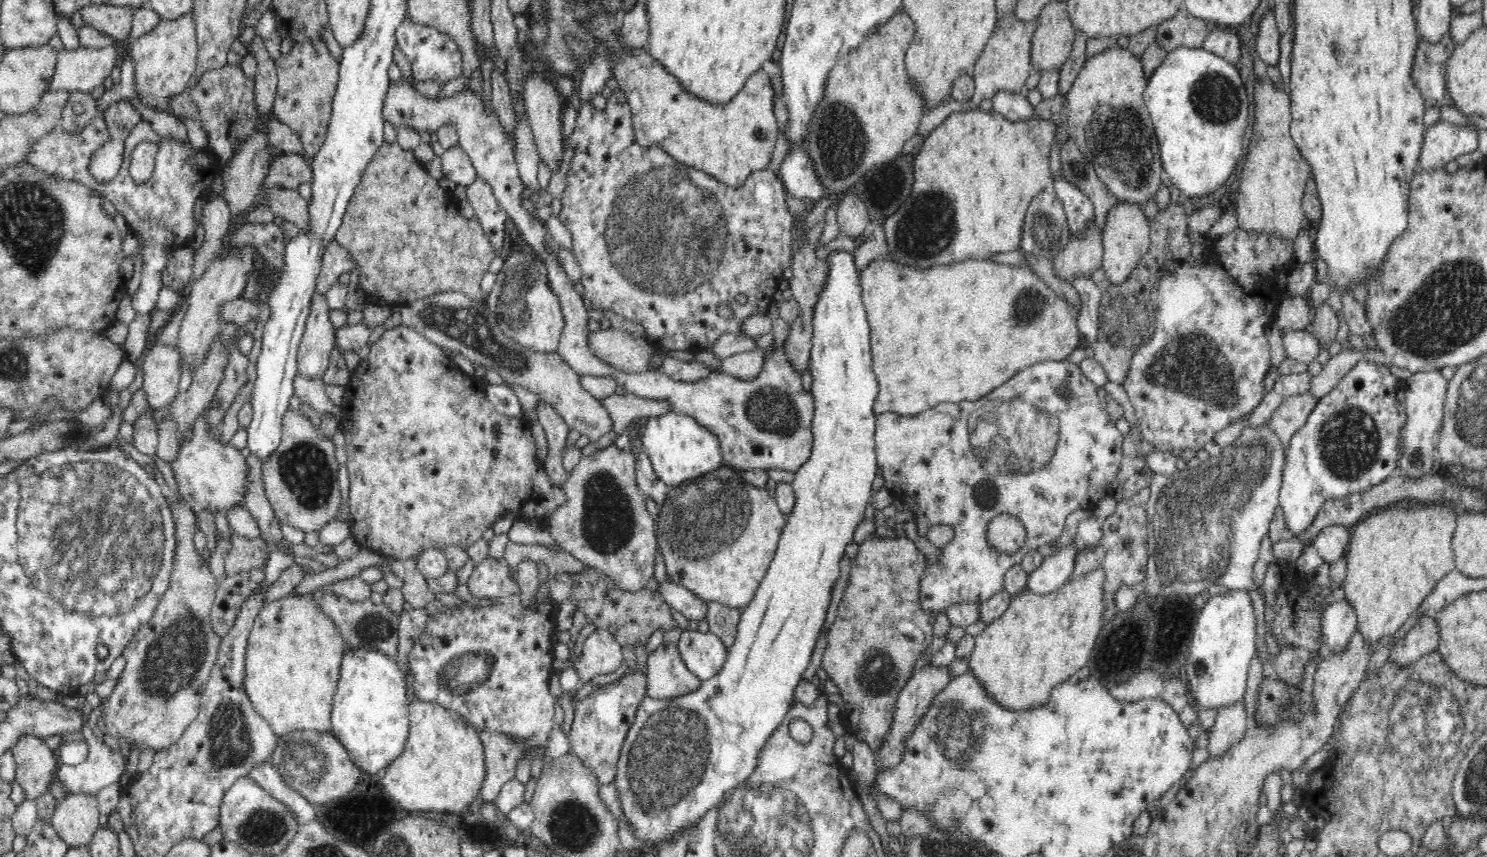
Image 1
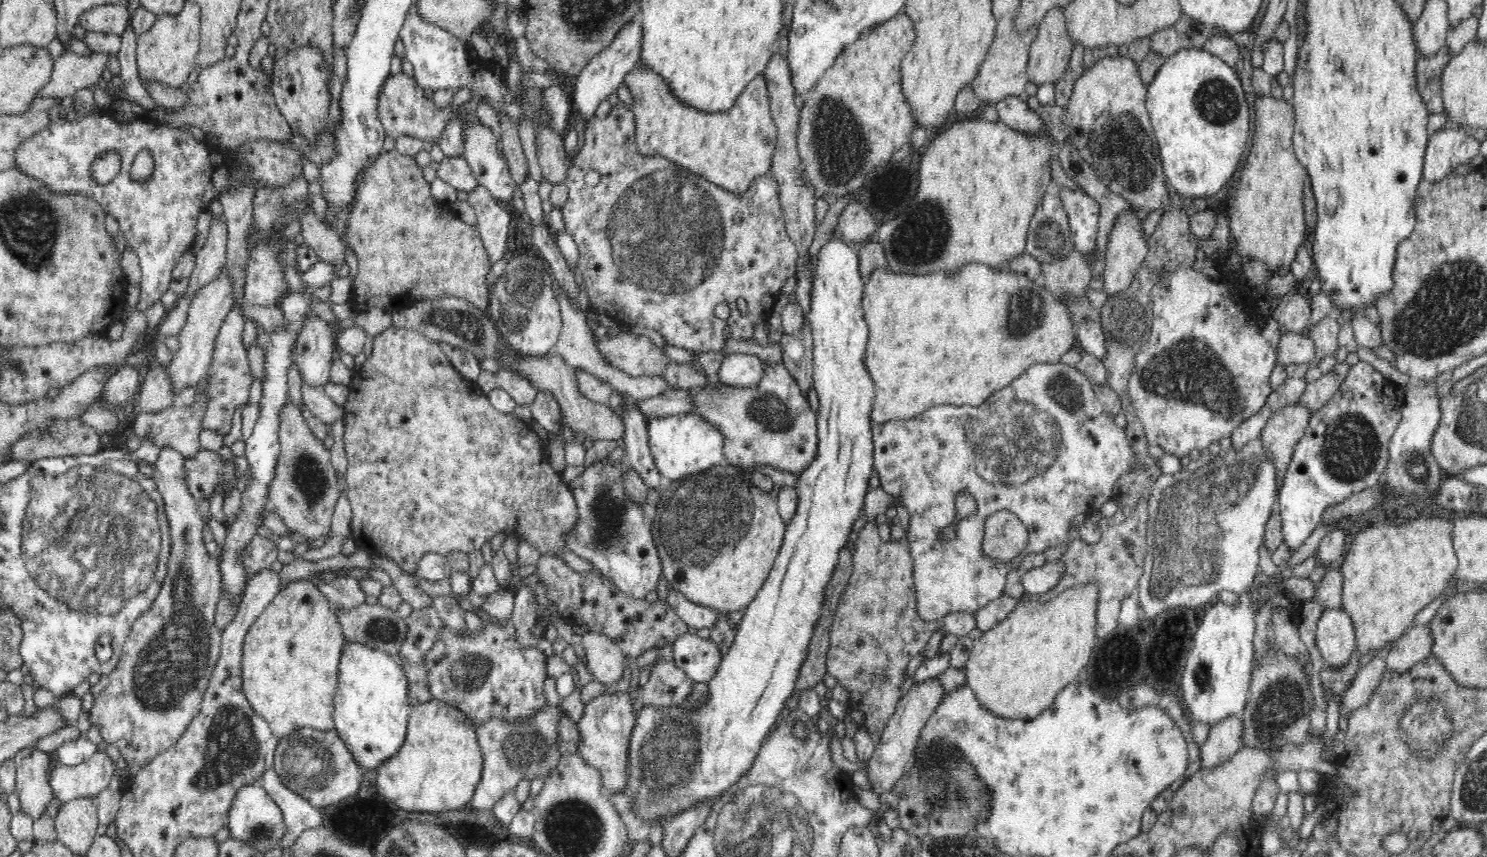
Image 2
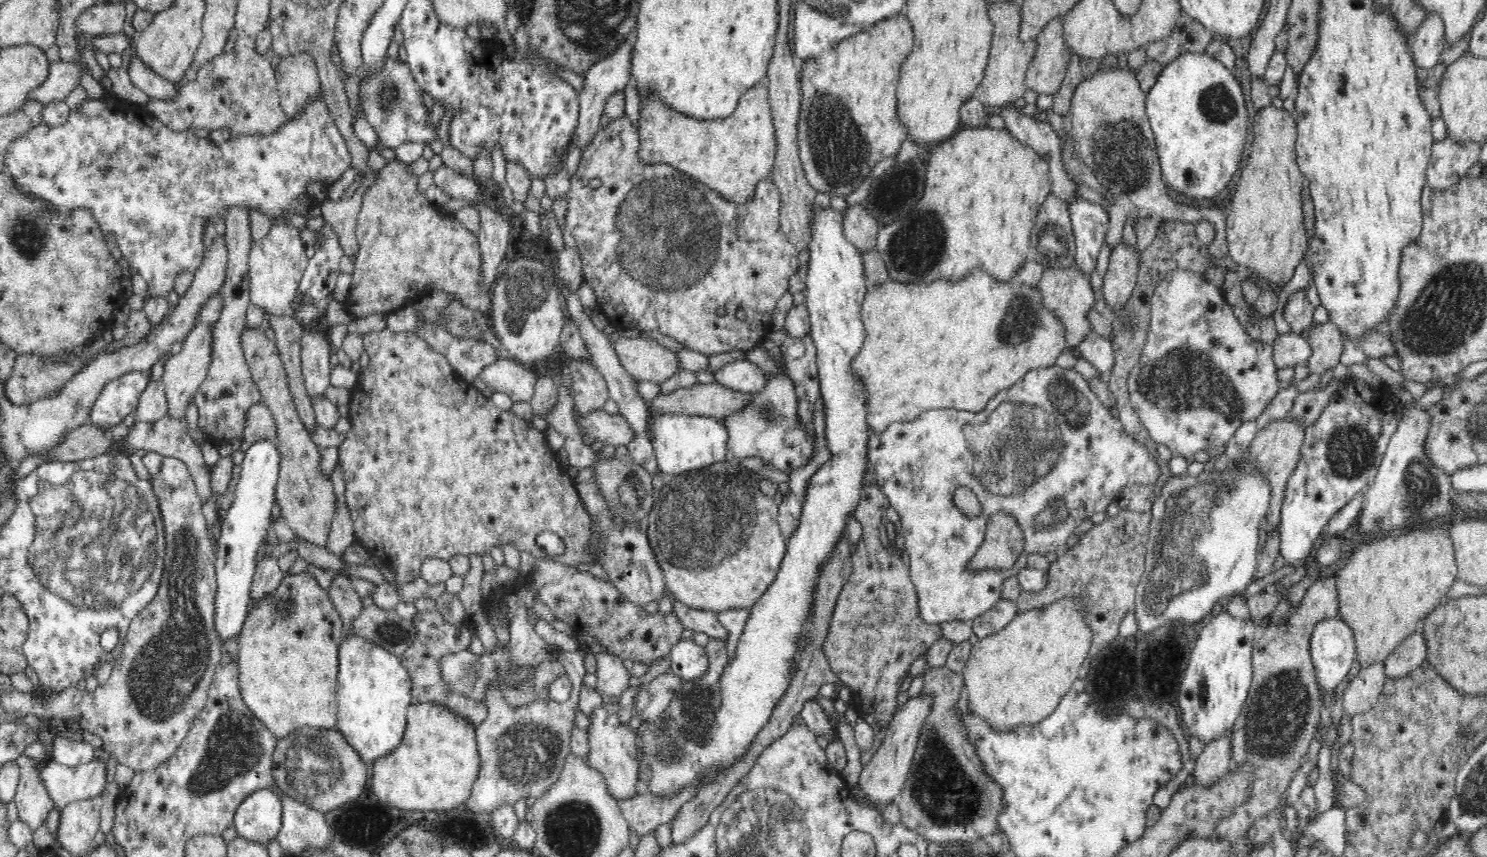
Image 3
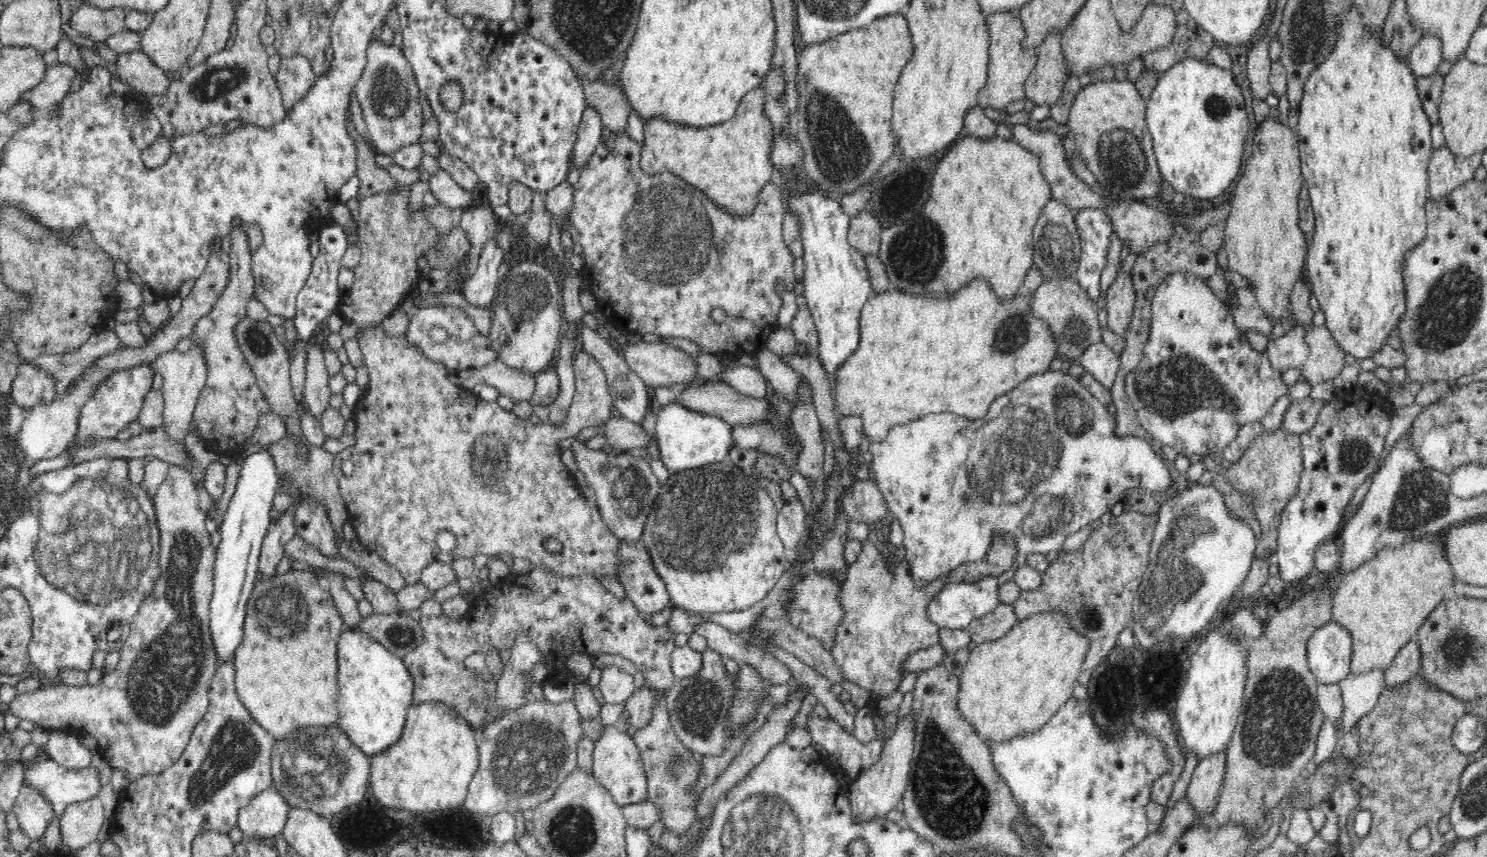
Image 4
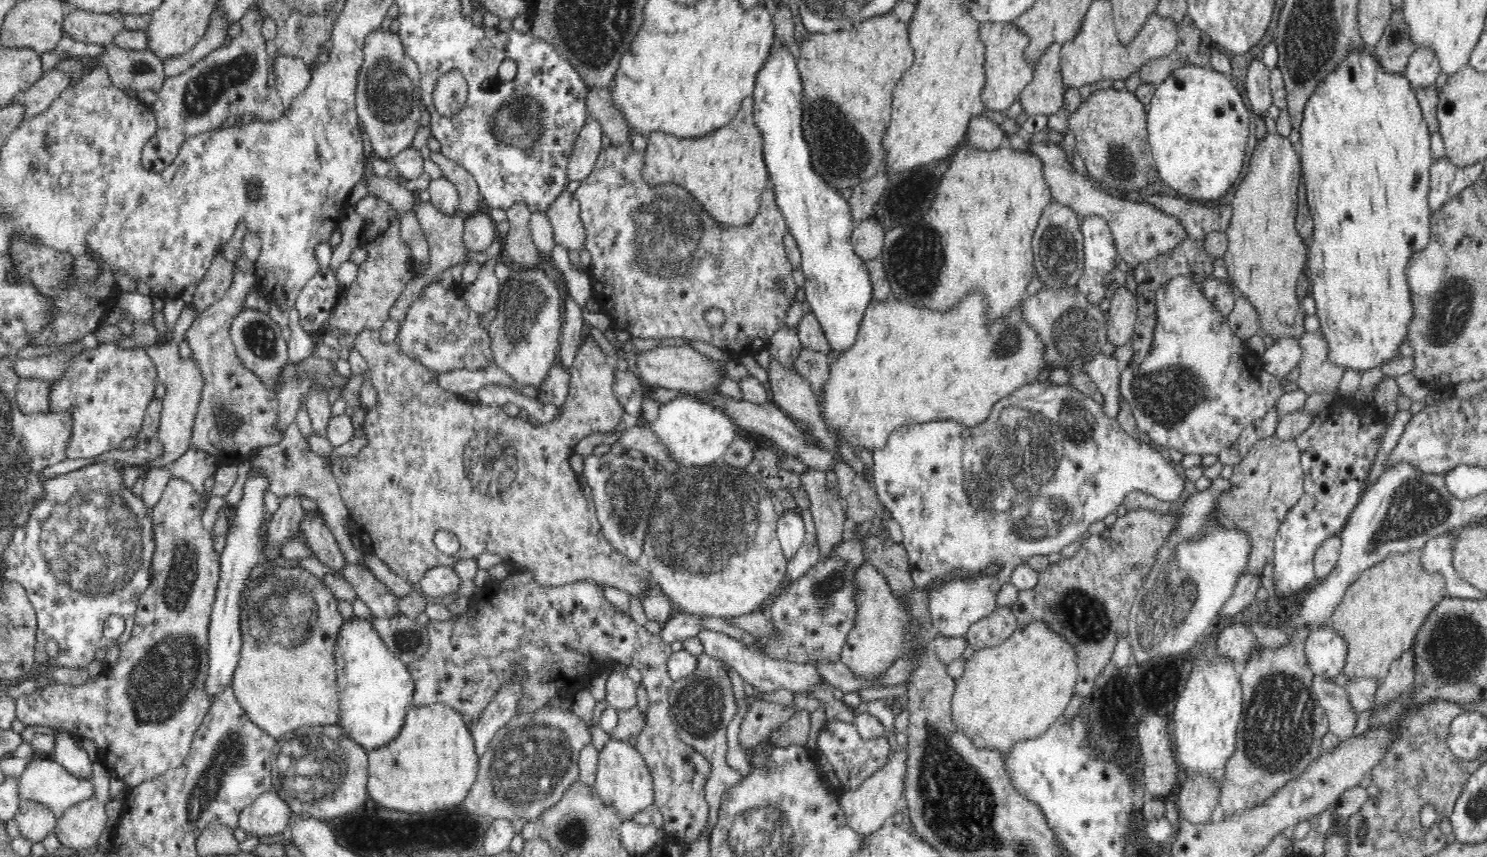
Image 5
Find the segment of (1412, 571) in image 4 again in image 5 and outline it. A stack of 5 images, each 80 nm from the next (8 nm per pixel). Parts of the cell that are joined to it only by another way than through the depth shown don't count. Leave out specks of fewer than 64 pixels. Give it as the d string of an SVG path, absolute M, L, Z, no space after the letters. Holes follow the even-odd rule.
M1422 548L1404 553L1389 553L1384 560L1365 569L1365 572L1345 590L1340 604L1332 610L1331 625L1336 634L1343 636L1347 644L1347 657L1343 674L1350 679L1375 678L1382 681L1388 674L1393 660L1406 649L1411 649L1418 629L1428 613L1446 596L1447 578L1443 572L1429 572L1422 565Z

